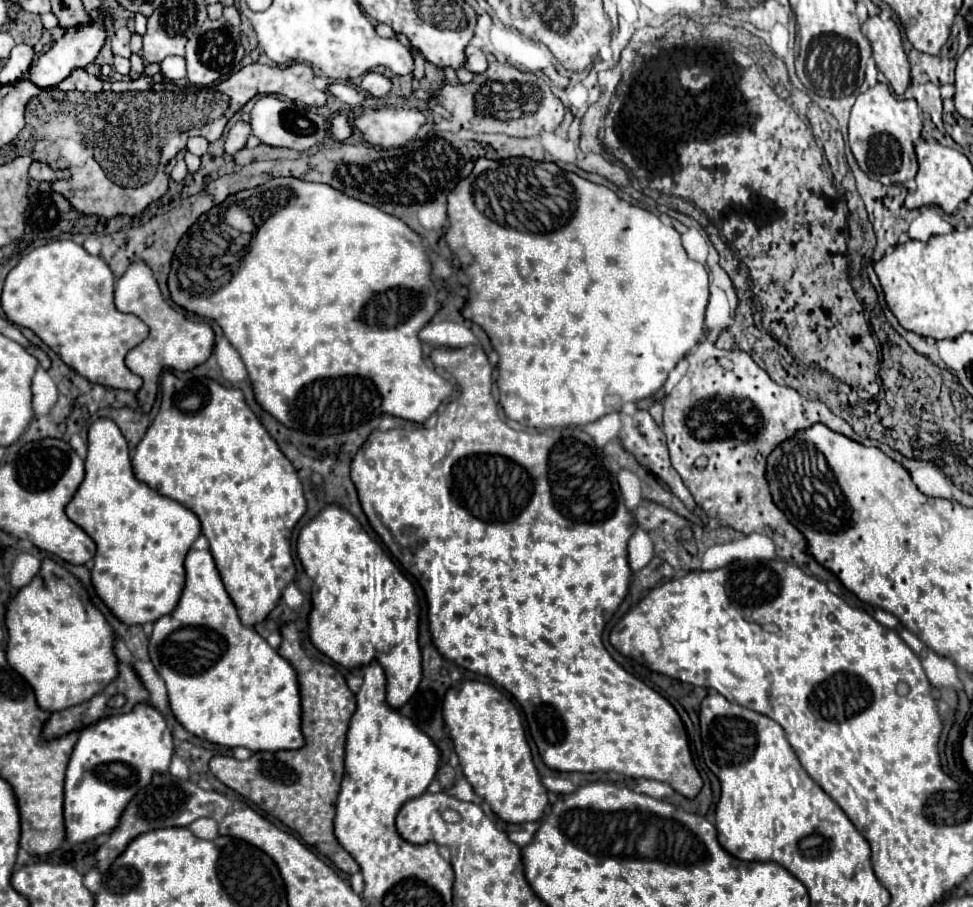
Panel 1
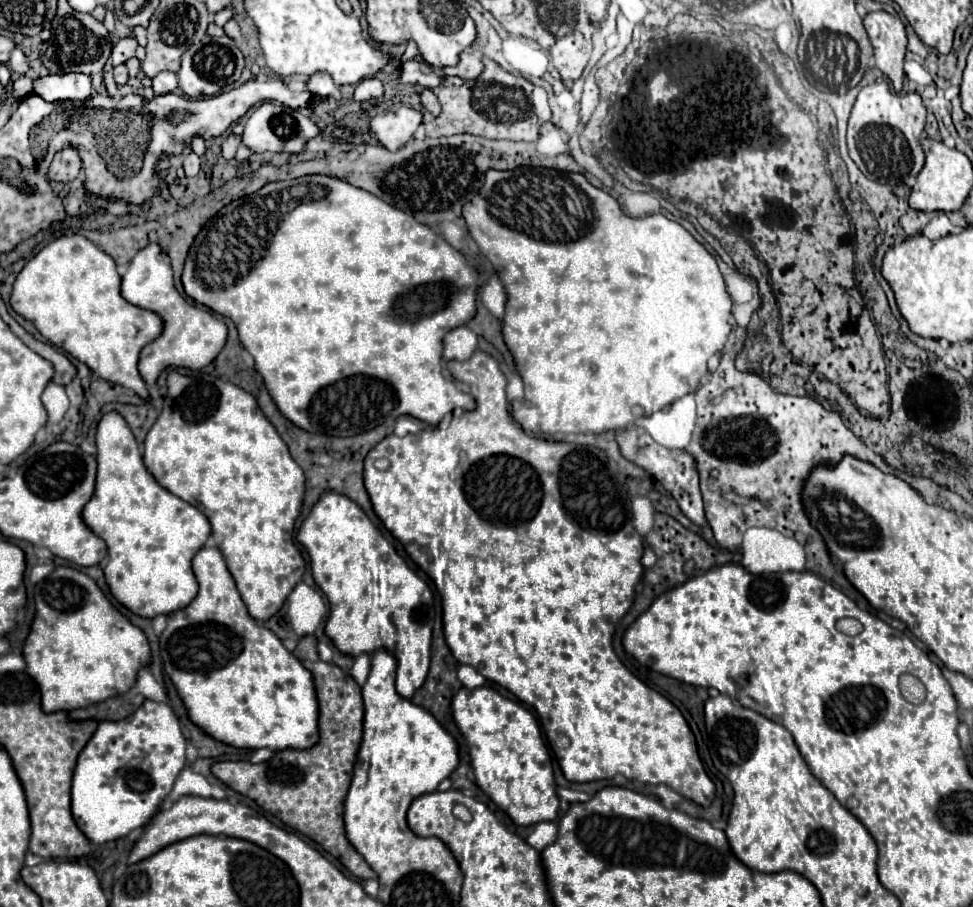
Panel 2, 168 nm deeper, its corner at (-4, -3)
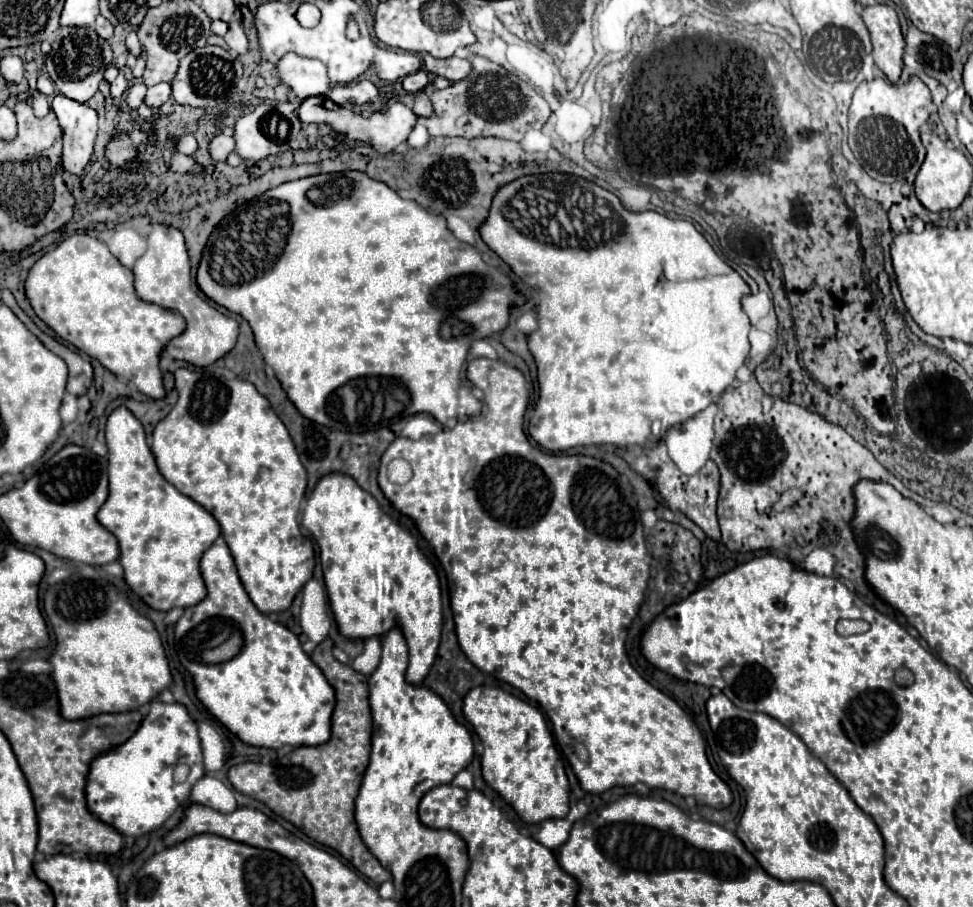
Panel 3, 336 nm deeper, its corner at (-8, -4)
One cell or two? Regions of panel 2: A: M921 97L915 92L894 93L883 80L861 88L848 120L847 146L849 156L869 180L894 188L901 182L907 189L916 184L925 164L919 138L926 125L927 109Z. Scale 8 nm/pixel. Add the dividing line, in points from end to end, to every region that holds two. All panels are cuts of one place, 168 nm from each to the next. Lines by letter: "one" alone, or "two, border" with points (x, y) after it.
A: one

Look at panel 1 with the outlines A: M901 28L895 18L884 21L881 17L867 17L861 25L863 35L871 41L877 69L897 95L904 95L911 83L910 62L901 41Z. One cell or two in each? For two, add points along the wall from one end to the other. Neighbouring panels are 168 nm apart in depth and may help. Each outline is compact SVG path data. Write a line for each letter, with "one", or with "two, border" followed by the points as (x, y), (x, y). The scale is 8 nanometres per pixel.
A: one

